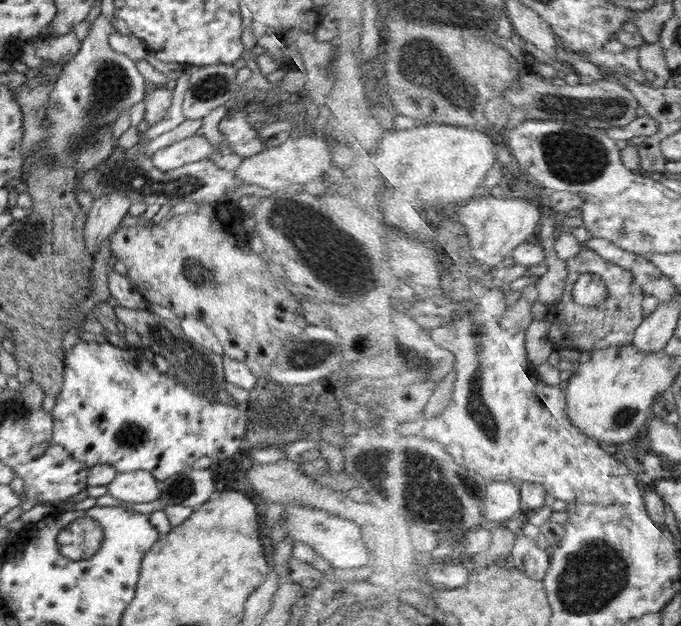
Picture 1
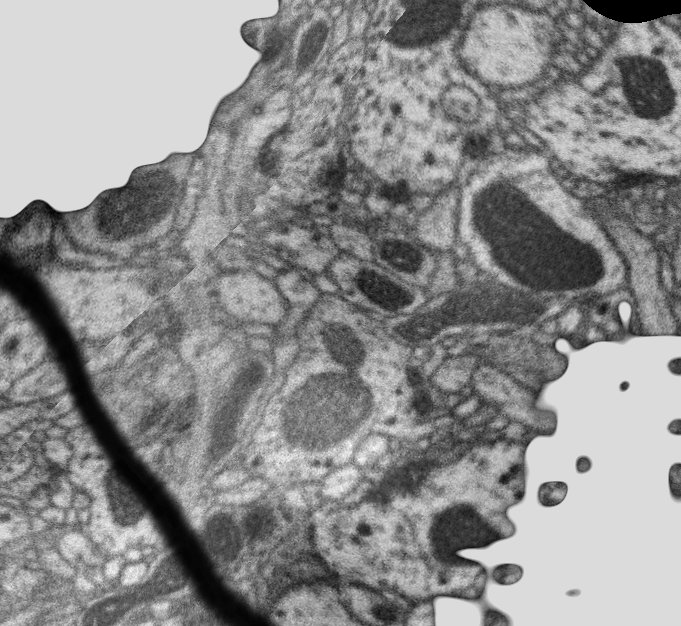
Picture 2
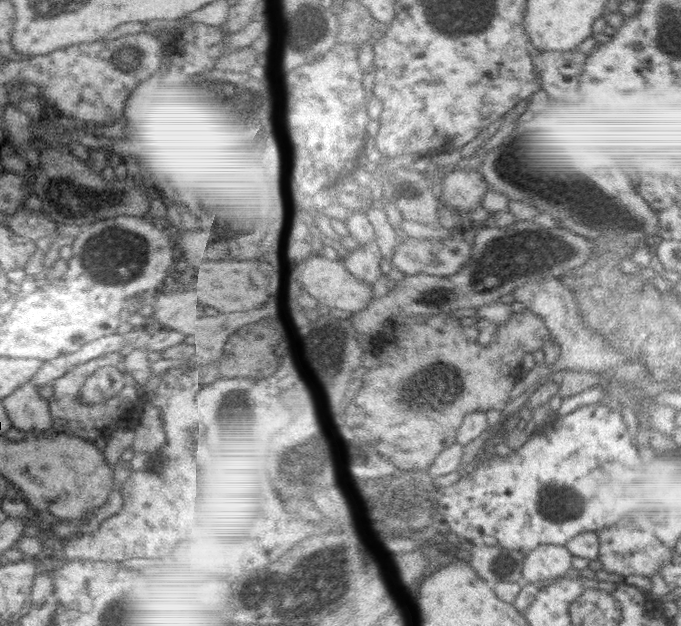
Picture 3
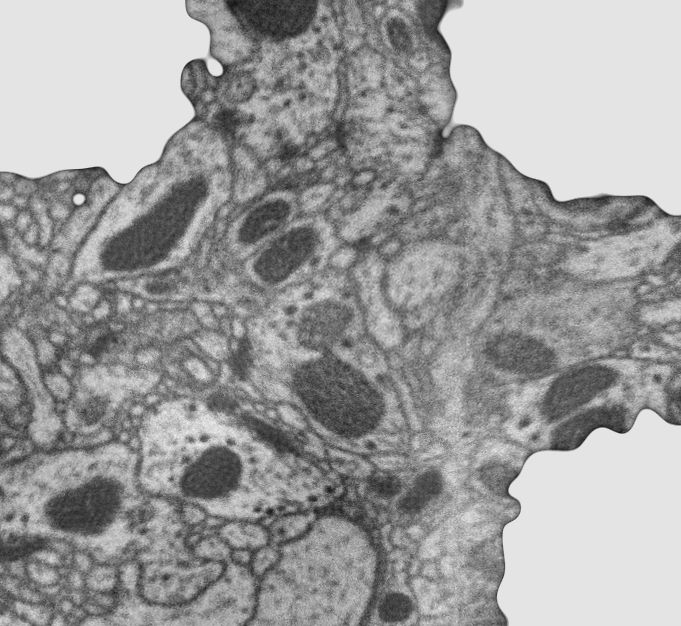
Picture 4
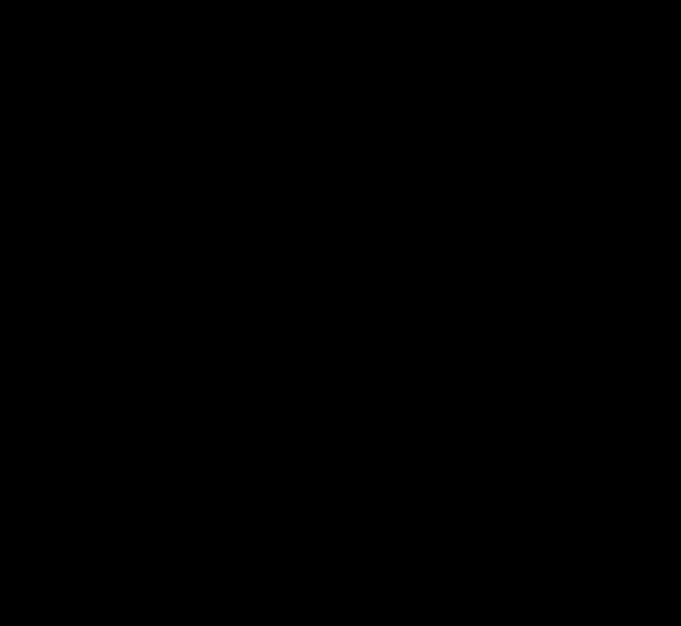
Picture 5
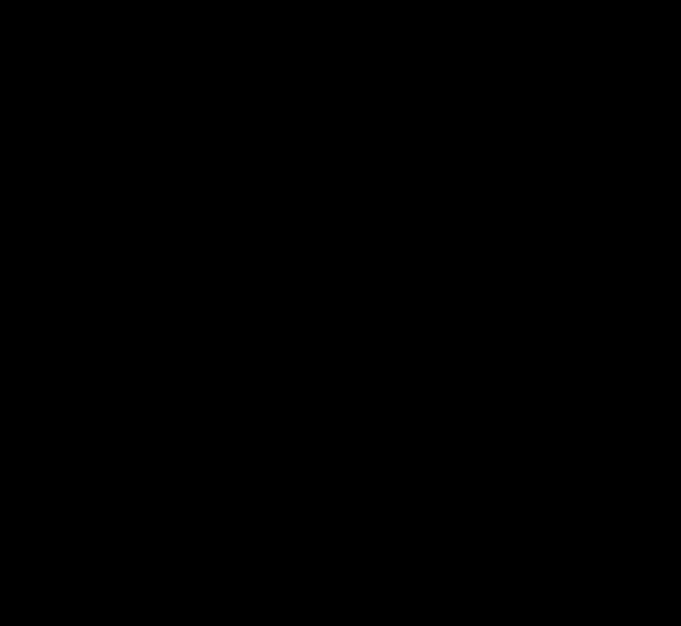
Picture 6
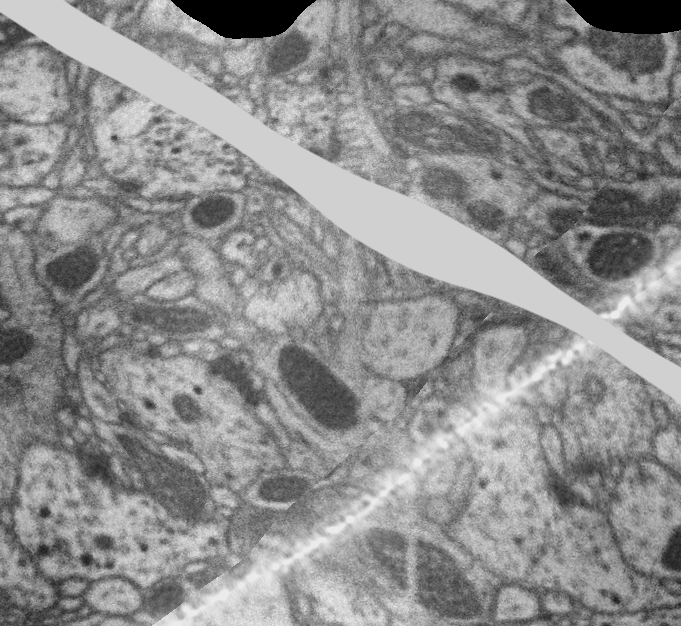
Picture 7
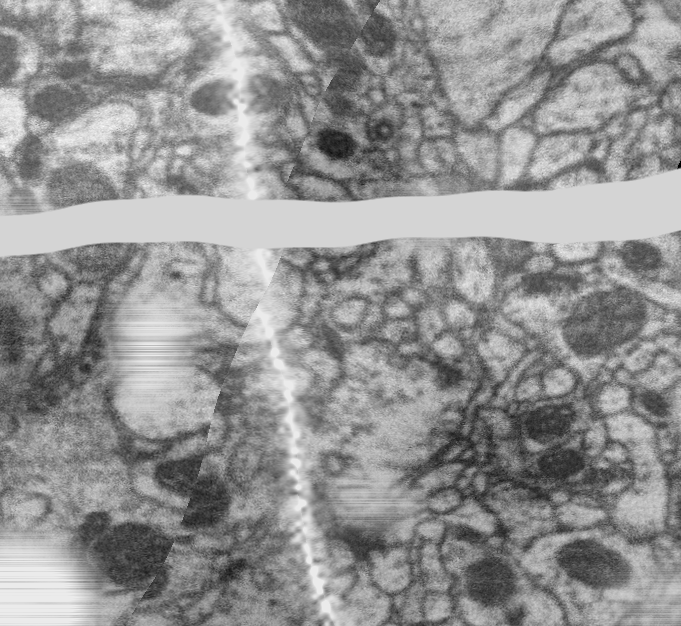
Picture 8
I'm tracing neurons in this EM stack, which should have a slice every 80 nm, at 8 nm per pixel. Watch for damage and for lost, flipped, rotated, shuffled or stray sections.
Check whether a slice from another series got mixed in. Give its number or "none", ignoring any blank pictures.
8

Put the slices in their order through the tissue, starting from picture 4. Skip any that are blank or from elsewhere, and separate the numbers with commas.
4, 2, 3, 1, 7

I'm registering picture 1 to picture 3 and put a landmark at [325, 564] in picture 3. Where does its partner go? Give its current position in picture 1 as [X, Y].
[418, 471]

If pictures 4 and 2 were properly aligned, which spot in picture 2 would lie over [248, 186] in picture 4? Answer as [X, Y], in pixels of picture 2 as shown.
[438, 223]

